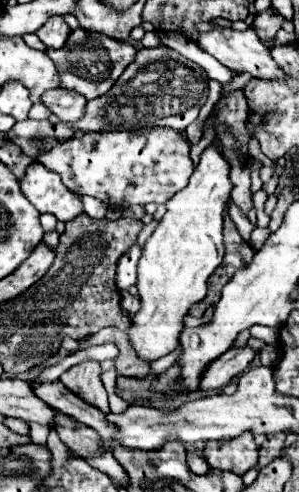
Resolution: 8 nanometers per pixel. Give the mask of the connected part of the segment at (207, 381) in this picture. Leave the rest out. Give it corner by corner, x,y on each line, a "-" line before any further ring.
248,346
230,348
226,354
218,356
218,360
210,362
210,366
202,372
198,390
214,390
214,388
226,386
234,376
242,374
248,368
254,354
256,352

